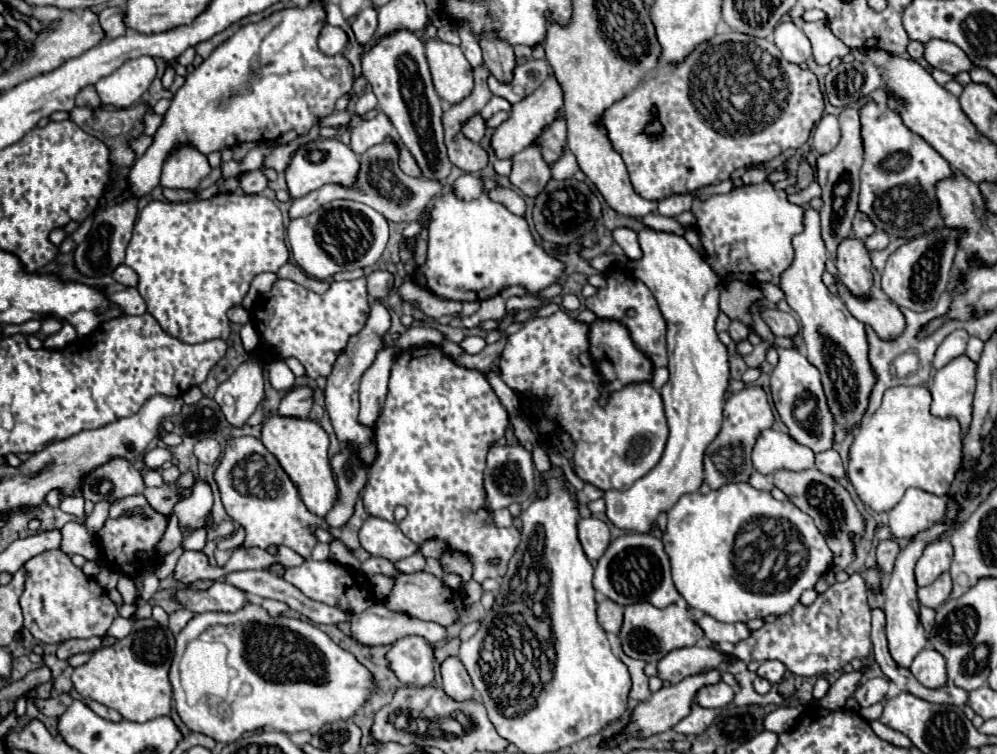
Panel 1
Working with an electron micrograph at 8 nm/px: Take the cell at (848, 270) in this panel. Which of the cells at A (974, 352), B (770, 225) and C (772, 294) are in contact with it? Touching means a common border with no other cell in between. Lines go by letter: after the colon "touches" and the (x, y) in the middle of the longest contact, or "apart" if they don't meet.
A: apart
B: apart
C: apart

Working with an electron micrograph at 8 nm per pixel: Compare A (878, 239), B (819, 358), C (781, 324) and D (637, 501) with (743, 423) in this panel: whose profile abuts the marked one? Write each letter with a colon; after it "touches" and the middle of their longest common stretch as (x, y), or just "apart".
A: apart
B: apart
C: apart
D: touches (713, 439)

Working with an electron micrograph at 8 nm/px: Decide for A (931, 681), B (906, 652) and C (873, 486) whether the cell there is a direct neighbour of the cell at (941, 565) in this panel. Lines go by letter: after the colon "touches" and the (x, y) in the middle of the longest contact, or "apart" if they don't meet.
A: apart
B: touches (919, 558)
C: apart

